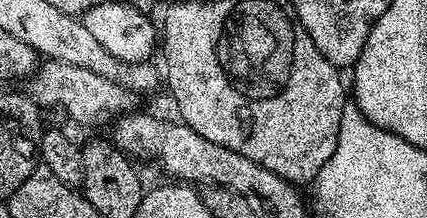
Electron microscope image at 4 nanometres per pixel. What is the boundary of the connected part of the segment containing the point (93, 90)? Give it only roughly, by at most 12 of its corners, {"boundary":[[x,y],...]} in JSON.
{"boundary":[[48,59],[32,78],[35,103],[79,124],[136,107],[130,87]]}

